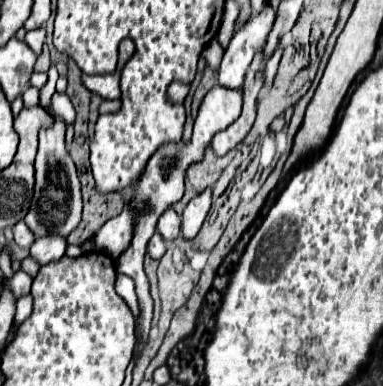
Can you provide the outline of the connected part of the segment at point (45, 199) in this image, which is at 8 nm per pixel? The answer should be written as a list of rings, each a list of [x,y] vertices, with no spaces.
[[[49,112],[53,116],[53,124],[49,128],[39,130],[39,148],[37,148],[37,158],[35,158],[35,188],[33,188],[33,202],[31,208],[25,216],[25,224],[35,236],[49,236],[49,234],[59,234],[59,236],[69,236],[71,230],[81,220],[81,186],[79,186],[79,176],[75,170],[75,164],[65,148],[65,122]]]

